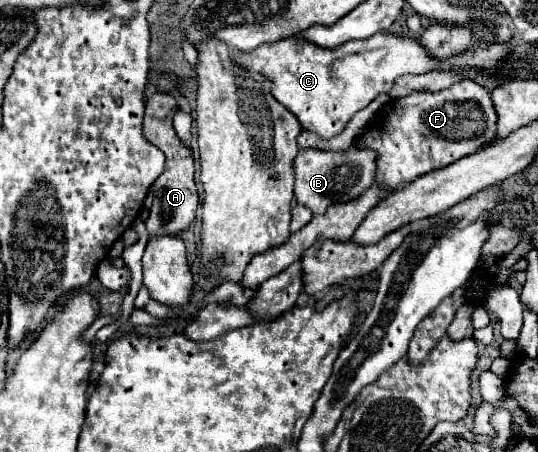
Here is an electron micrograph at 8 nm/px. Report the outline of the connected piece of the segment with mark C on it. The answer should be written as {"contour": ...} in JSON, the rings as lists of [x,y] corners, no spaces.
{"contour":[[[375,34],[367,40],[353,40],[335,50],[319,48],[305,40],[279,40],[277,44],[263,44],[249,54],[233,52],[231,56],[237,60],[241,68],[255,70],[273,80],[273,96],[291,110],[301,126],[309,132],[317,132],[317,136],[329,140],[343,132],[349,120],[363,110],[371,100],[375,100],[381,92],[389,92],[393,88],[395,78],[405,74],[425,74],[429,70],[457,70],[457,68],[493,68],[501,56],[505,56],[515,44],[519,44],[519,36],[511,40],[511,44],[495,44],[495,46],[479,46],[471,44],[471,50],[455,56],[453,60],[437,62],[419,46],[417,40],[399,38],[391,34]]]}

